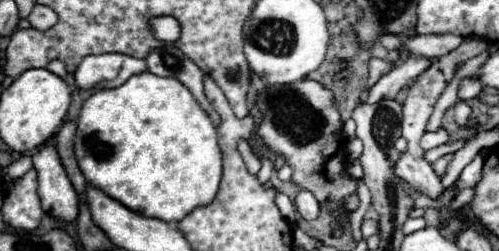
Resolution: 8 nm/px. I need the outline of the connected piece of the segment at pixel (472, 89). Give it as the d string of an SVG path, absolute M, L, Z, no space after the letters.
M465 77L461 83L459 83L459 99L461 101L469 101L469 99L475 99L479 93L481 93L483 85L479 81L475 81L475 77Z

